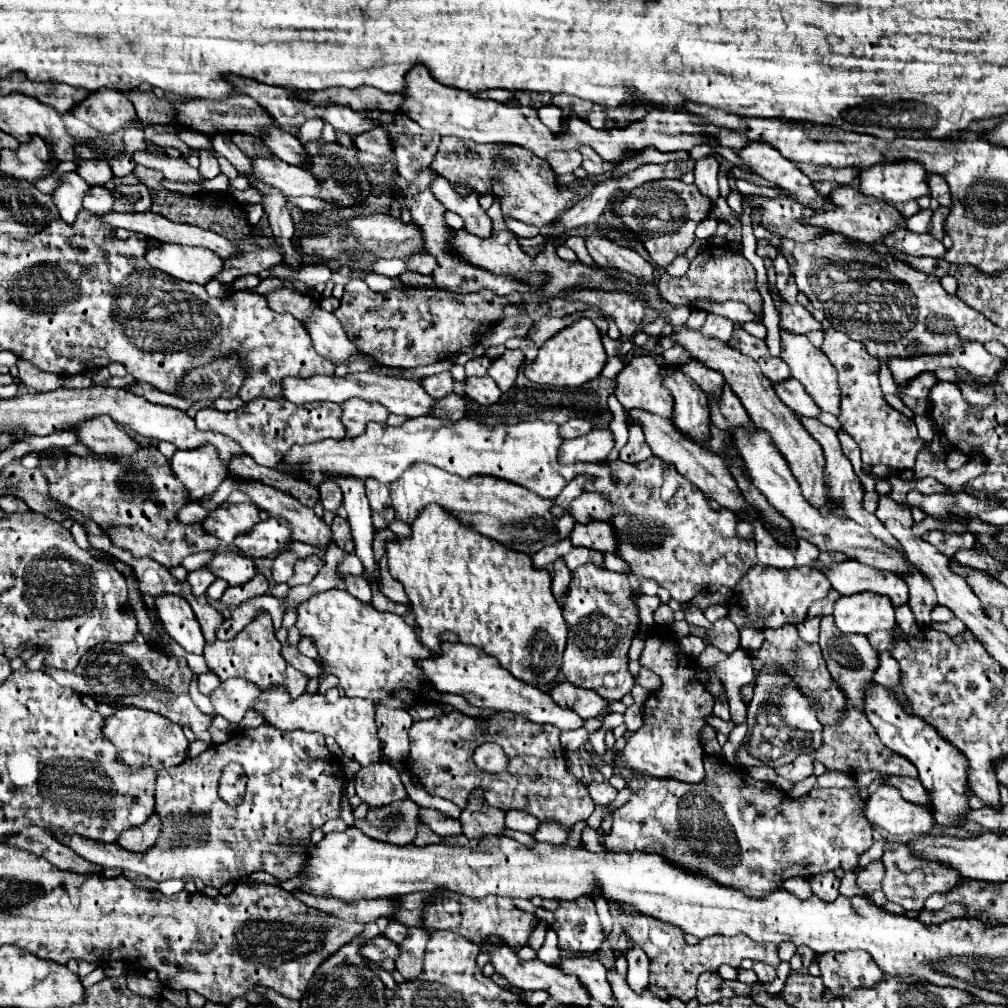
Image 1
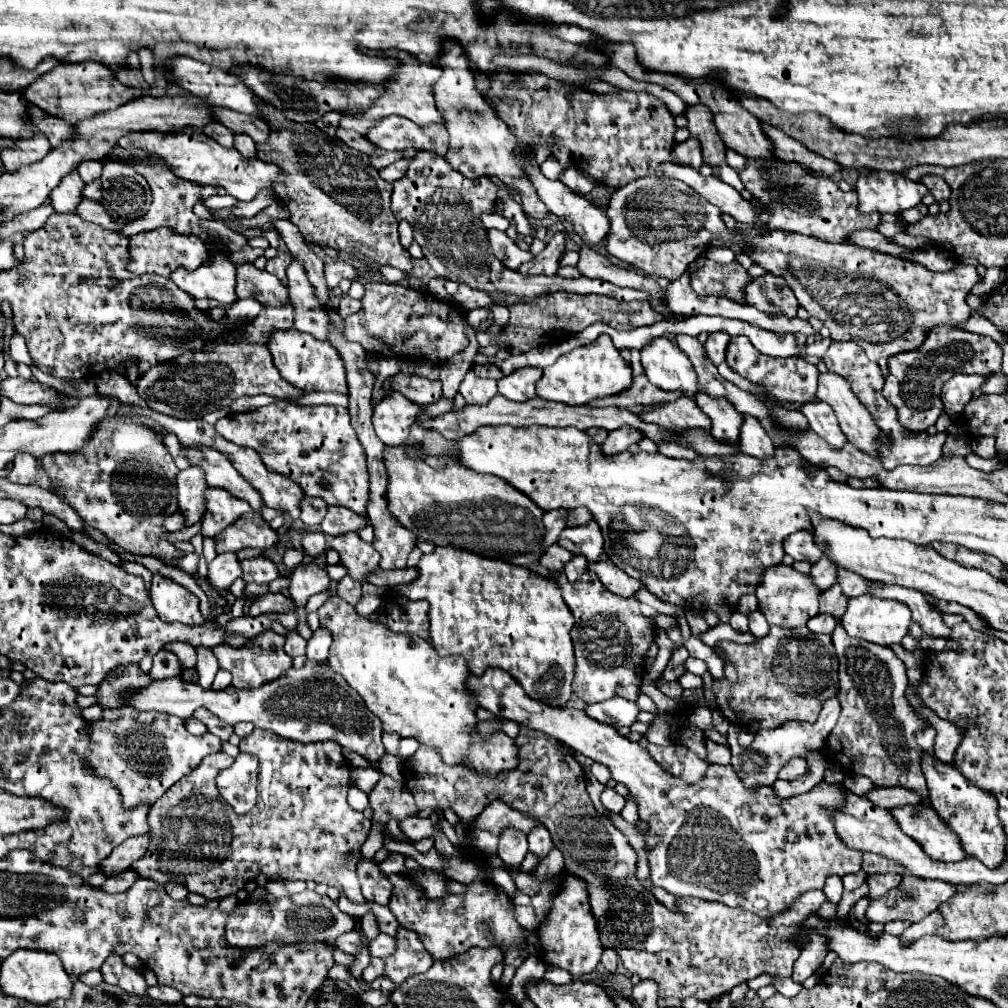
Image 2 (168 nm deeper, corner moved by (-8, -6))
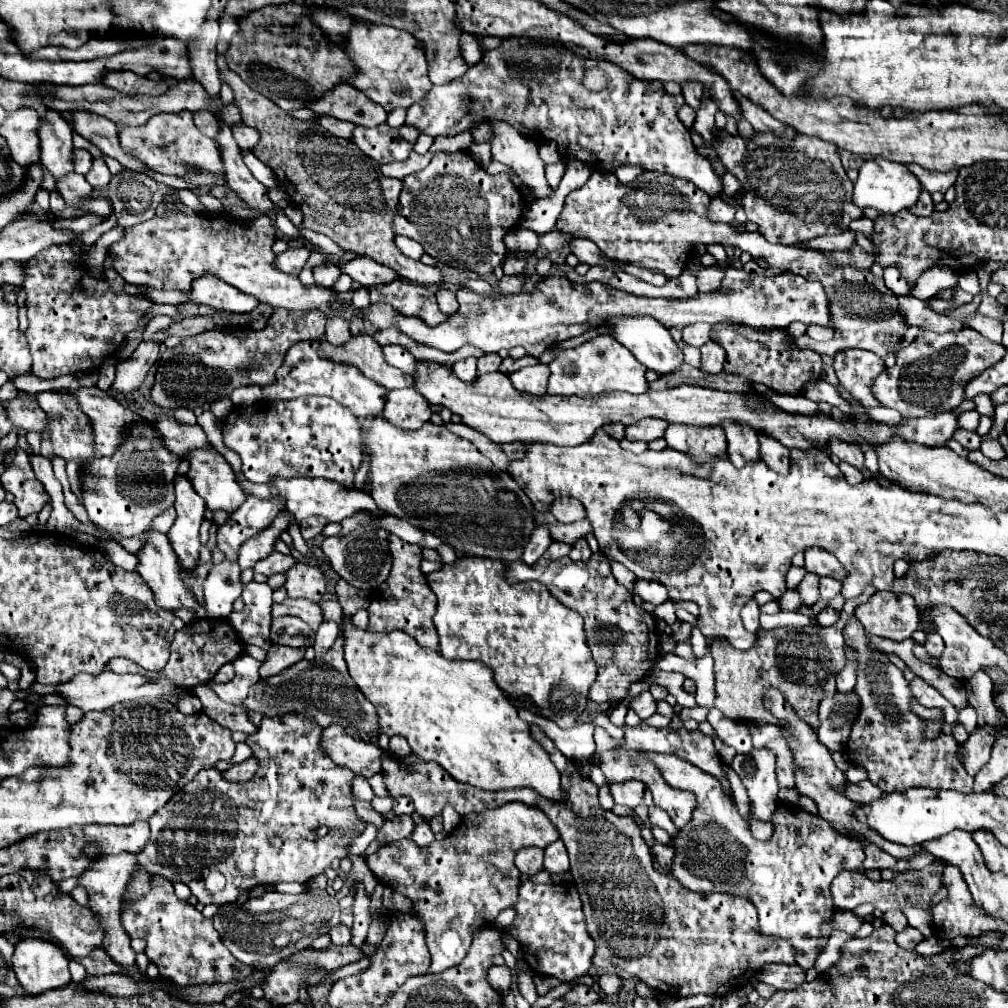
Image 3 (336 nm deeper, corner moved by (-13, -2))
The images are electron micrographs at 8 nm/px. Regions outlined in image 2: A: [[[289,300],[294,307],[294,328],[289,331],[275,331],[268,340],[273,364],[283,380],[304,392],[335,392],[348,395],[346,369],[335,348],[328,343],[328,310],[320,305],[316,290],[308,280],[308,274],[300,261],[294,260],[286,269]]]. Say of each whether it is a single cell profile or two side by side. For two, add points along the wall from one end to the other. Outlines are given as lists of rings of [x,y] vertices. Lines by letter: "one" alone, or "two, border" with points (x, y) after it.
A: two, border (293, 328), (308, 332), (320, 340), (327, 340)

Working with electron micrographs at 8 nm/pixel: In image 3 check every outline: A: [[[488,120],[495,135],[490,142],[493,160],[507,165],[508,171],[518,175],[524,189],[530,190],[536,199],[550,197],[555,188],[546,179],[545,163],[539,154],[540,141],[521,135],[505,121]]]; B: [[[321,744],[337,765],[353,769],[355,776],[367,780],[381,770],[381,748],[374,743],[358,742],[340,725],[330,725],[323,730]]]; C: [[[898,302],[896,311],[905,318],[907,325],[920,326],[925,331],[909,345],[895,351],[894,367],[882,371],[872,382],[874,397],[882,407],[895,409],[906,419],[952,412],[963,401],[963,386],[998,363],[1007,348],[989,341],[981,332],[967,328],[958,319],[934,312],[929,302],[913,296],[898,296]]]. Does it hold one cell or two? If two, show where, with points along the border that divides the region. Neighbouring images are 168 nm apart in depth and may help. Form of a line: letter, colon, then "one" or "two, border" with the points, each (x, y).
A: one
B: one
C: two, border (965, 327), (944, 332), (937, 332), (928, 328), (924, 329)

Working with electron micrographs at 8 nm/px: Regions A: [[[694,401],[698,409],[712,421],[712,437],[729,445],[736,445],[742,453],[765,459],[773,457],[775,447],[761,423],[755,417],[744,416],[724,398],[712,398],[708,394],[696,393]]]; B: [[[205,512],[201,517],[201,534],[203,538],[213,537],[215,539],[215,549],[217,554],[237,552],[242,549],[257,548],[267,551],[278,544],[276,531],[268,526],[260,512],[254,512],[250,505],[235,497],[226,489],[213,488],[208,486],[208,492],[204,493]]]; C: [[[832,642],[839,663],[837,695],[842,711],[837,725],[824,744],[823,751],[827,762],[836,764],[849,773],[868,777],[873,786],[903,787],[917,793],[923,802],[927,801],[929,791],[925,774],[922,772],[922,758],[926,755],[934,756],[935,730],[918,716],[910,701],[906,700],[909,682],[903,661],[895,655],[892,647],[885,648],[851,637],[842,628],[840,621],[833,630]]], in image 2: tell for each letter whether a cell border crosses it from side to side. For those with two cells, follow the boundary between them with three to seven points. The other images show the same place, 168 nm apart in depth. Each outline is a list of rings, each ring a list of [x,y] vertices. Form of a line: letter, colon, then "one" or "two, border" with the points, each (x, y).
A: two, border (744, 416), (740, 427), (739, 446)
B: two, border (250, 510), (241, 514), (214, 538)
C: one

